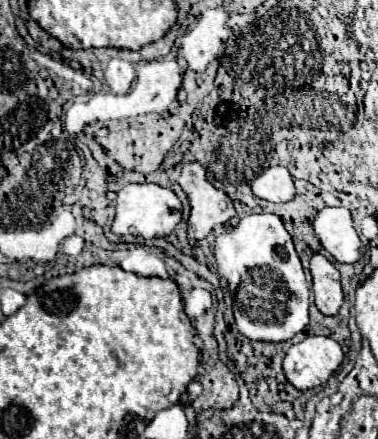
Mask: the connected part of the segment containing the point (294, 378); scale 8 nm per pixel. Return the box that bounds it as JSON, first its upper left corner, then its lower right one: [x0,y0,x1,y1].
[282,336,344,390]

